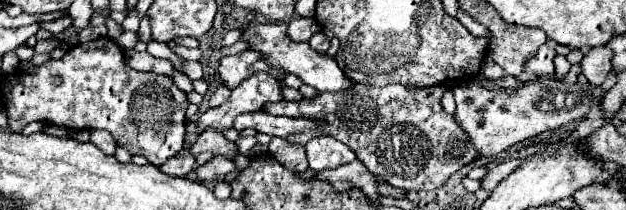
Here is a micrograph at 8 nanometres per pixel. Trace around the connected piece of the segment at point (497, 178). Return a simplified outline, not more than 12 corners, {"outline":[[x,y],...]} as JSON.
{"outline":[[523,159],[491,167],[481,179],[481,189],[491,193]]}

